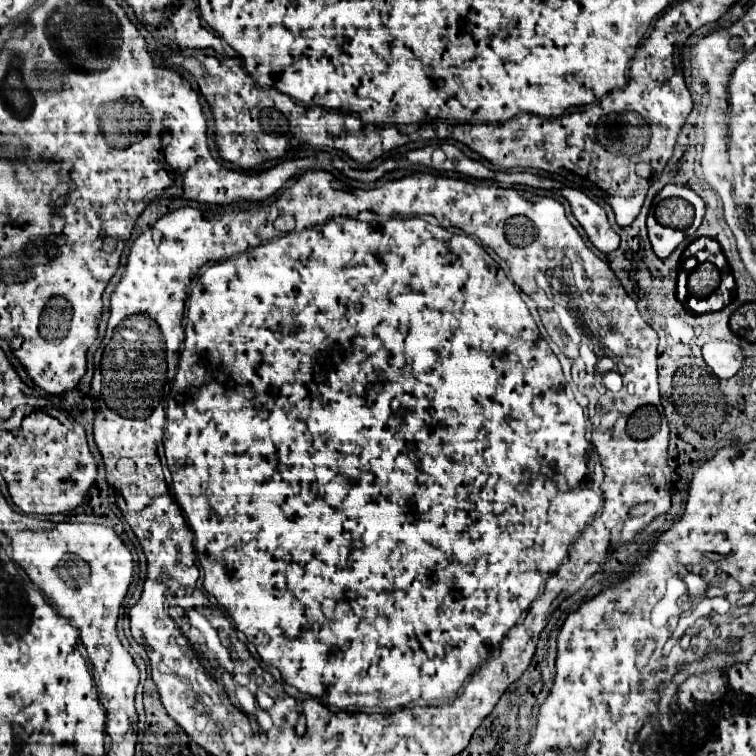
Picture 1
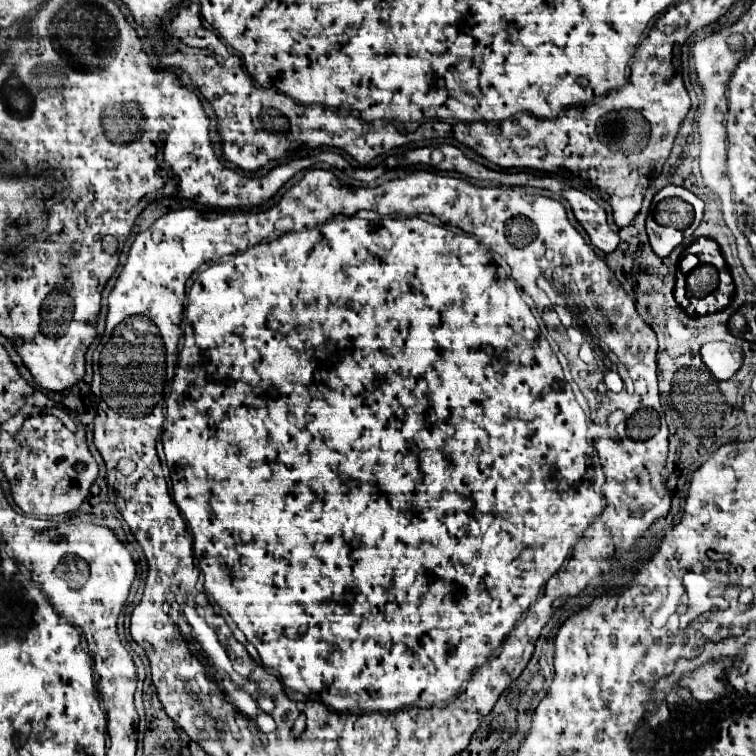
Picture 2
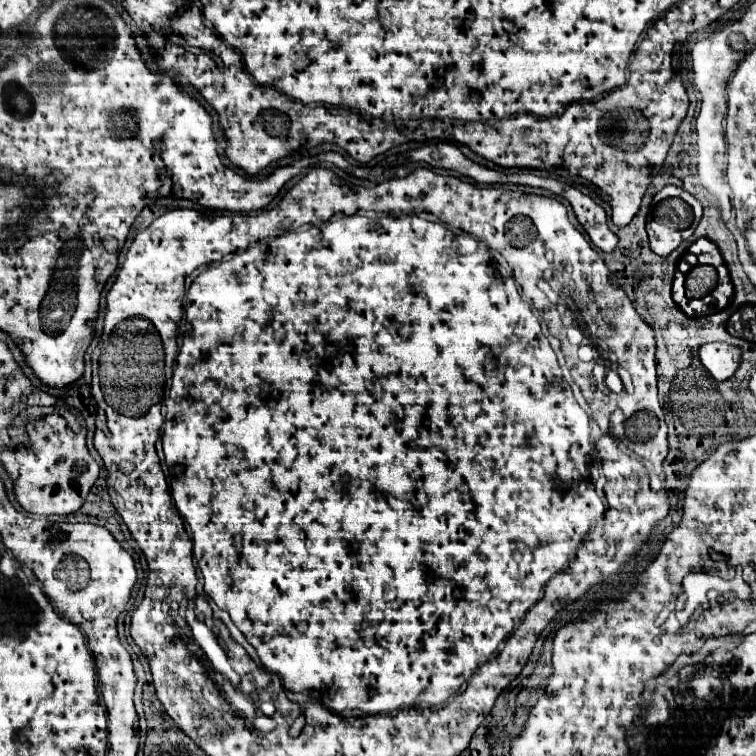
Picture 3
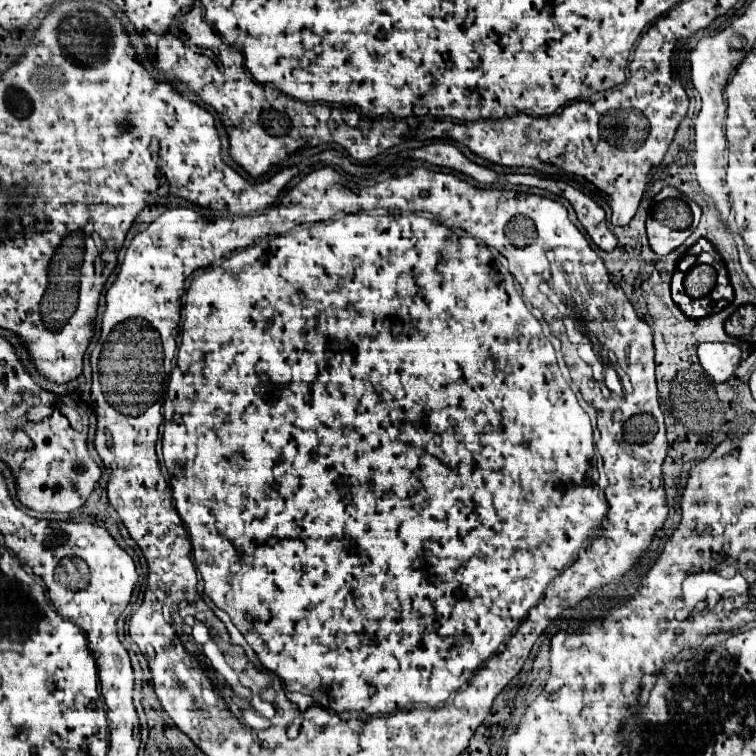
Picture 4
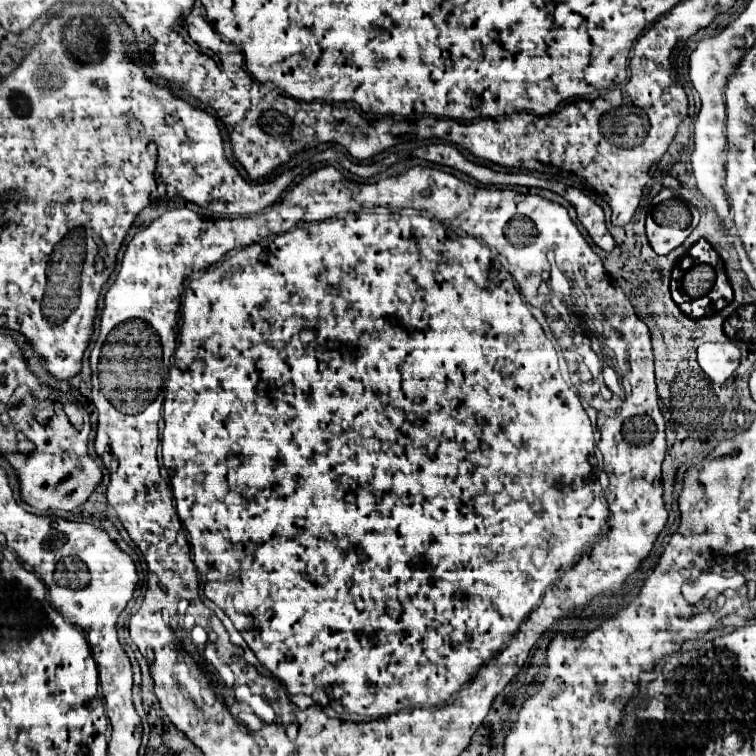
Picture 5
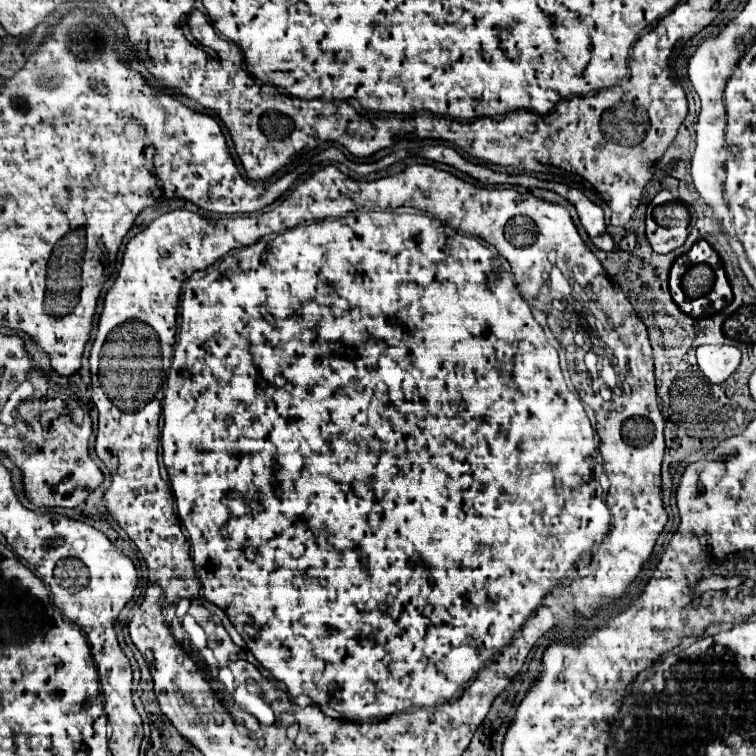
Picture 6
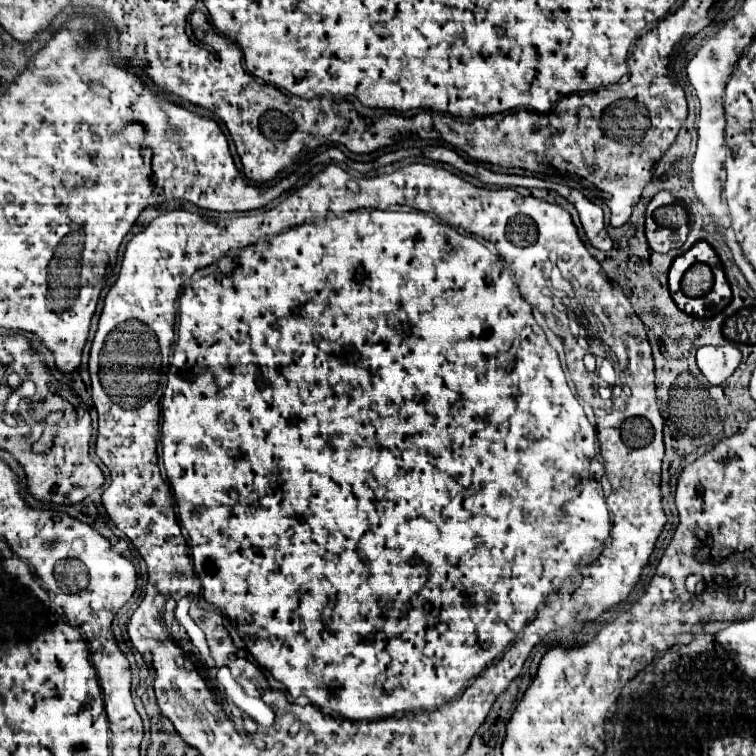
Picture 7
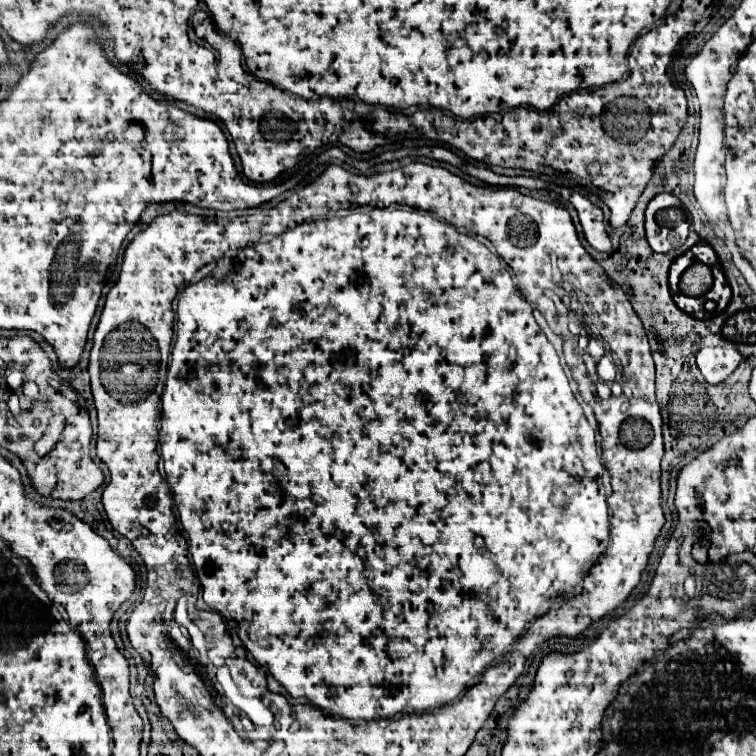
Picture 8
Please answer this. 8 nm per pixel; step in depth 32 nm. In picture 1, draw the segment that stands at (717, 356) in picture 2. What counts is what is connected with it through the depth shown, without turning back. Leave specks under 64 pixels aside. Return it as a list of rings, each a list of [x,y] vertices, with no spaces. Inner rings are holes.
[[[710,342],[702,348],[704,362],[720,378],[732,378],[744,364],[744,352],[740,346],[730,342]]]

